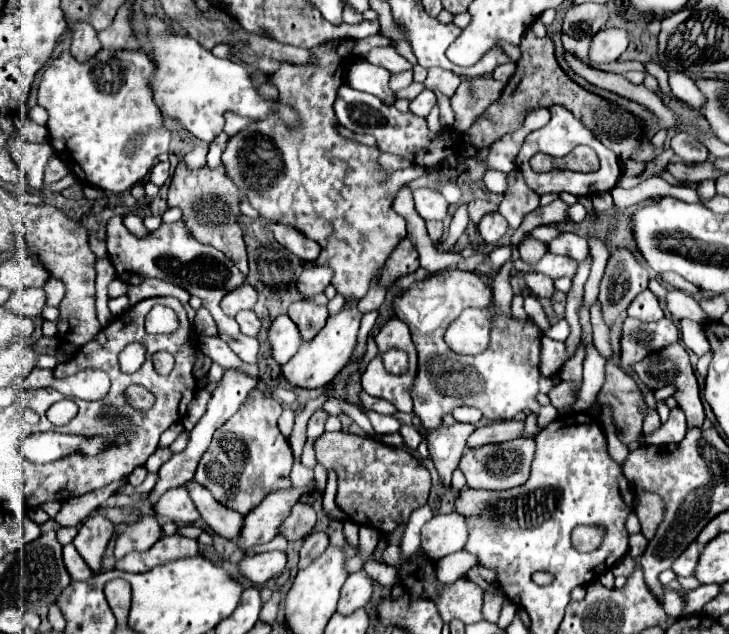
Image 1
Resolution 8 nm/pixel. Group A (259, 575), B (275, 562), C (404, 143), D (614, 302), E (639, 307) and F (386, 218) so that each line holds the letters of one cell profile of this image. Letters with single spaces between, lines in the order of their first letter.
A B
C
D
E
F

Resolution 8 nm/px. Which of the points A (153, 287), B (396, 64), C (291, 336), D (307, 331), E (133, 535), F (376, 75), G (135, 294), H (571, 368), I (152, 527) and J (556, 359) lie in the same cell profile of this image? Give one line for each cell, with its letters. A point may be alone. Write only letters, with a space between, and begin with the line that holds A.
A G
B
C
D
E I
F
H
J

